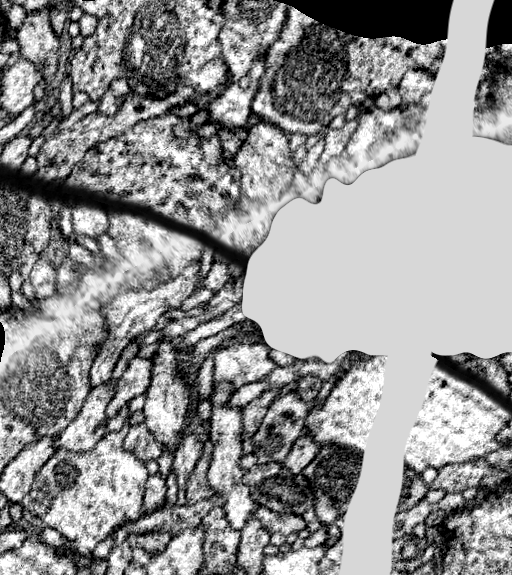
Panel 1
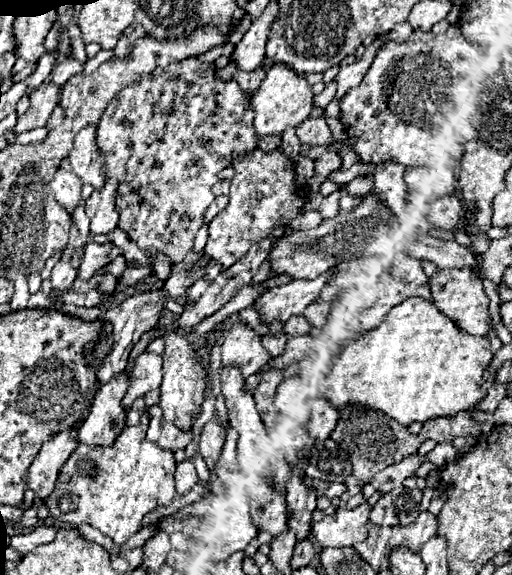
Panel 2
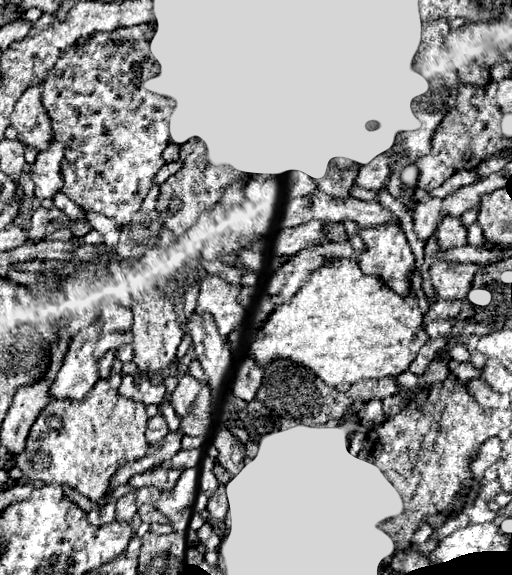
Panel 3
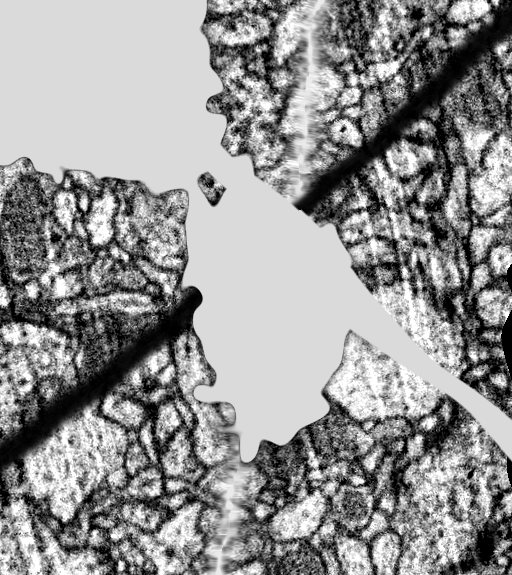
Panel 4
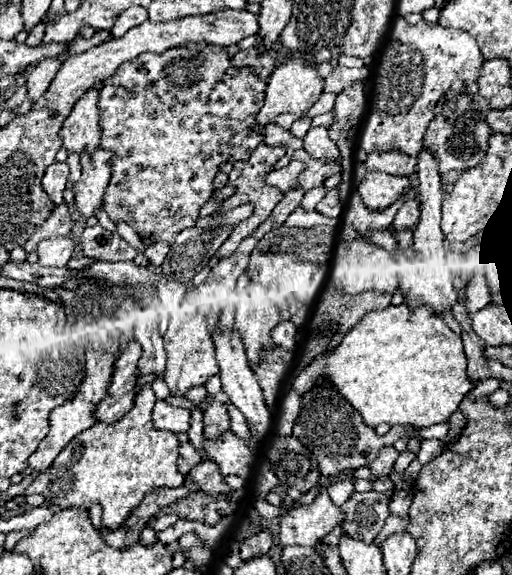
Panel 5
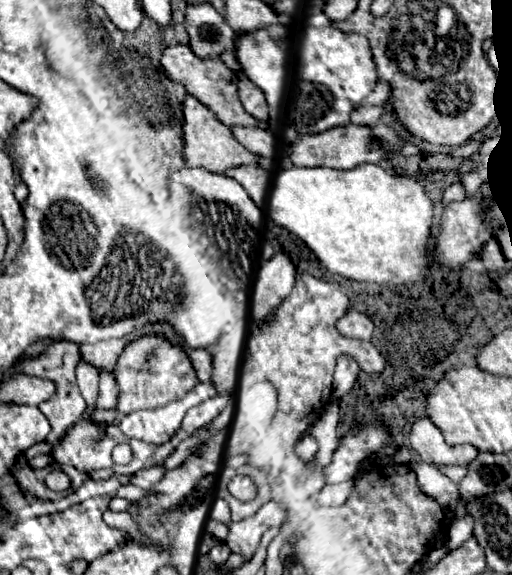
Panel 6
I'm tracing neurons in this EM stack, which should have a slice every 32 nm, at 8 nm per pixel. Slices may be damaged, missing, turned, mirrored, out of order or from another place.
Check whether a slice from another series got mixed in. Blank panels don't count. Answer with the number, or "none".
6

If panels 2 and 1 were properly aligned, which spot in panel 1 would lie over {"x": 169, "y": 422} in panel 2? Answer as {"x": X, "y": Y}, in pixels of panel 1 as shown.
{"x": 148, "y": 430}

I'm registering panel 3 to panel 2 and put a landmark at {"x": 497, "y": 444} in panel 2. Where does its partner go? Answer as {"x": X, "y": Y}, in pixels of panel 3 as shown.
{"x": 427, "y": 405}

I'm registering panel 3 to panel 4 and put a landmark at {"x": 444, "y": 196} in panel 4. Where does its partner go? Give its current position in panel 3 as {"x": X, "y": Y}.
{"x": 388, "y": 175}

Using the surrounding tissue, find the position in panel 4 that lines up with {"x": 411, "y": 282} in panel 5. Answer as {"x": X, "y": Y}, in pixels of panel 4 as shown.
{"x": 420, "y": 261}

